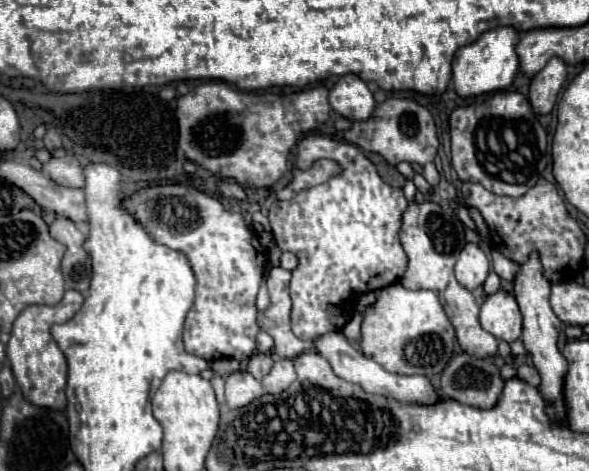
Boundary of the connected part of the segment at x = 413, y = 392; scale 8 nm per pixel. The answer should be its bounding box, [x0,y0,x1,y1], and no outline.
[314,331,438,403]

